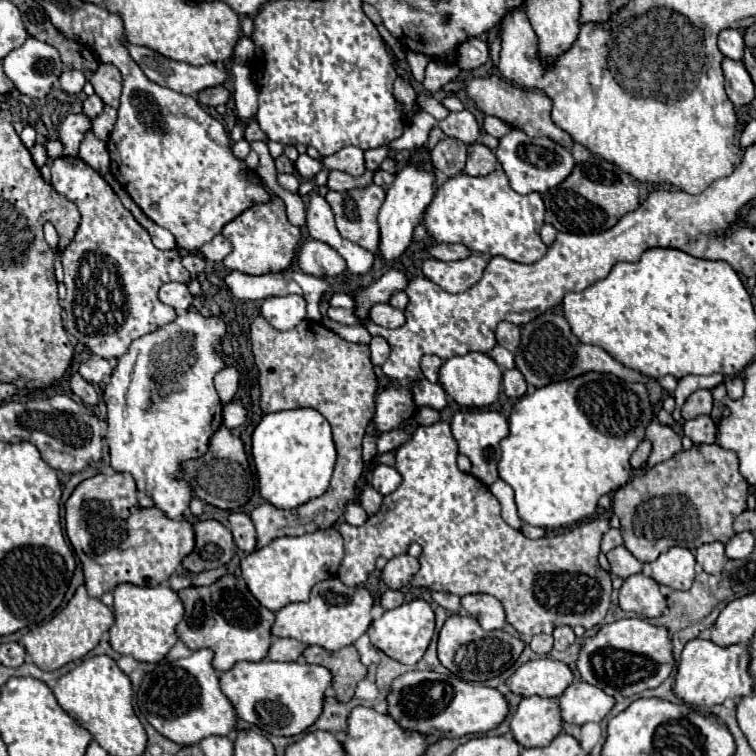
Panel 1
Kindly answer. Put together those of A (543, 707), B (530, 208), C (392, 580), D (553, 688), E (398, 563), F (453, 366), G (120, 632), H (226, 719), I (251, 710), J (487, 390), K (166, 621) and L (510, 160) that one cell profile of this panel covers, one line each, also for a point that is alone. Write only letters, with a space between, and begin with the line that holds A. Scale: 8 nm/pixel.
A
B
C E
D
F J
G K
H
I
L

